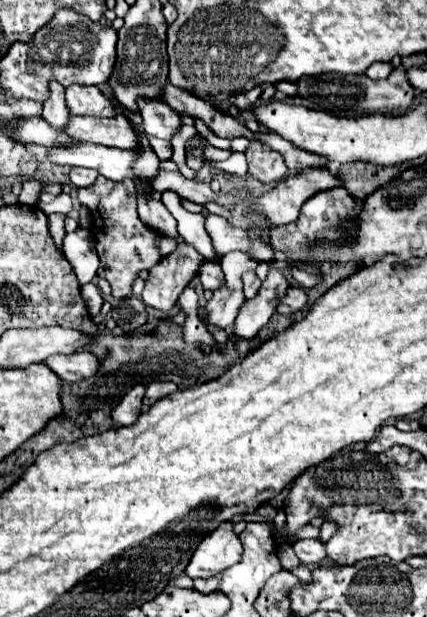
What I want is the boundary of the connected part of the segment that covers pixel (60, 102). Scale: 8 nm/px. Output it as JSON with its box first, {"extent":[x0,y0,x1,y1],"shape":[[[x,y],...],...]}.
{"extent":[43,81,71,129],"shape":[[[49,81],[49,91],[49,99],[43,103],[43,117],[49,121],[49,125],[59,129],[59,123],[67,123],[71,115],[65,103],[65,87],[57,81]]]}

